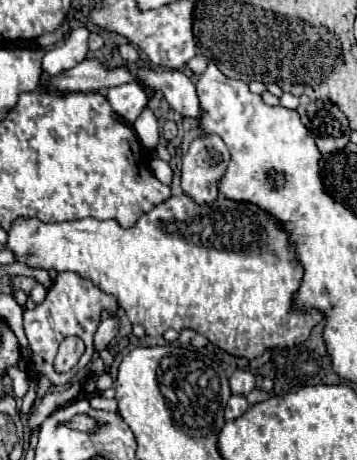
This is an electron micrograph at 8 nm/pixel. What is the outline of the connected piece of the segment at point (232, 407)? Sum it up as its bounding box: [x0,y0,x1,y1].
[224,395,250,421]

